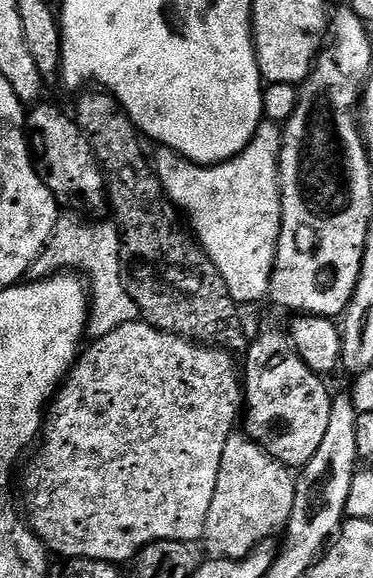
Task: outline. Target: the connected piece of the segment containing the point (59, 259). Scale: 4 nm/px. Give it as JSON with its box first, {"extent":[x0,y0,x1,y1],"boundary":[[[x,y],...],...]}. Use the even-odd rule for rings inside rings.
{"extent":[29,221,141,340],"boundary":[[[63,221],[56,225],[47,247],[37,257],[37,261],[33,261],[29,275],[32,280],[50,279],[51,276],[70,269],[89,281],[89,318],[85,331],[92,340],[97,340],[113,333],[113,329],[121,325],[136,322],[141,313],[121,281],[118,226],[111,221],[79,222],[83,223],[77,224],[76,227],[66,227],[66,222]]]}

